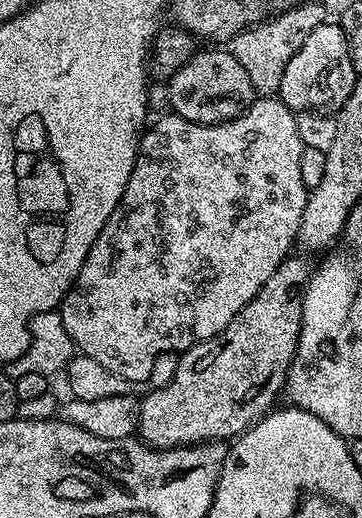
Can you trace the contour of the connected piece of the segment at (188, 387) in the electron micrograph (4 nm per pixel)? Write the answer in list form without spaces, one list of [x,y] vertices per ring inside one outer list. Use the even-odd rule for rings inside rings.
[[[288,255],[281,267],[269,275],[269,283],[265,283],[261,291],[257,291],[257,295],[253,295],[237,315],[233,315],[225,331],[178,354],[176,361],[179,362],[171,378],[160,389],[153,390],[144,401],[138,402],[137,433],[146,444],[153,449],[175,449],[178,445],[234,439],[276,404],[275,396],[284,392],[287,373],[291,370],[299,342],[303,290],[307,288],[307,280],[313,272],[313,265],[307,261],[310,260],[303,255]]]

